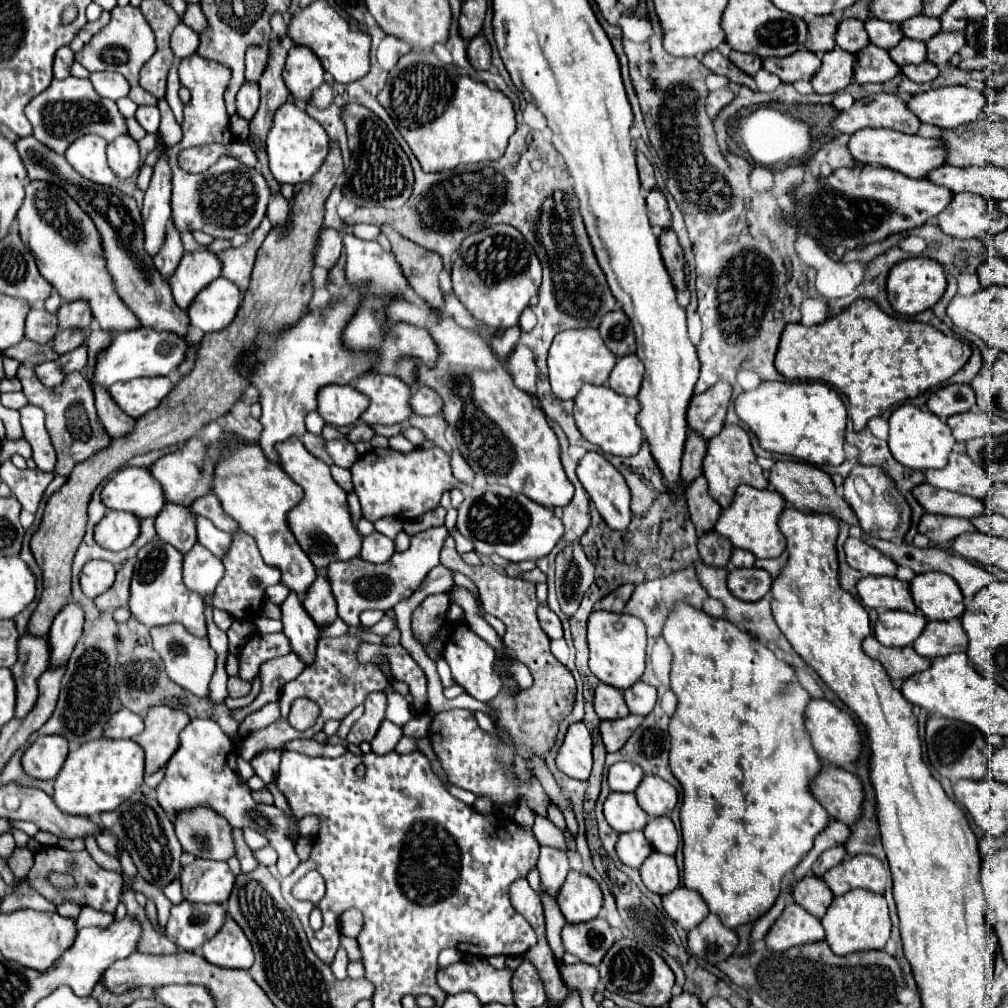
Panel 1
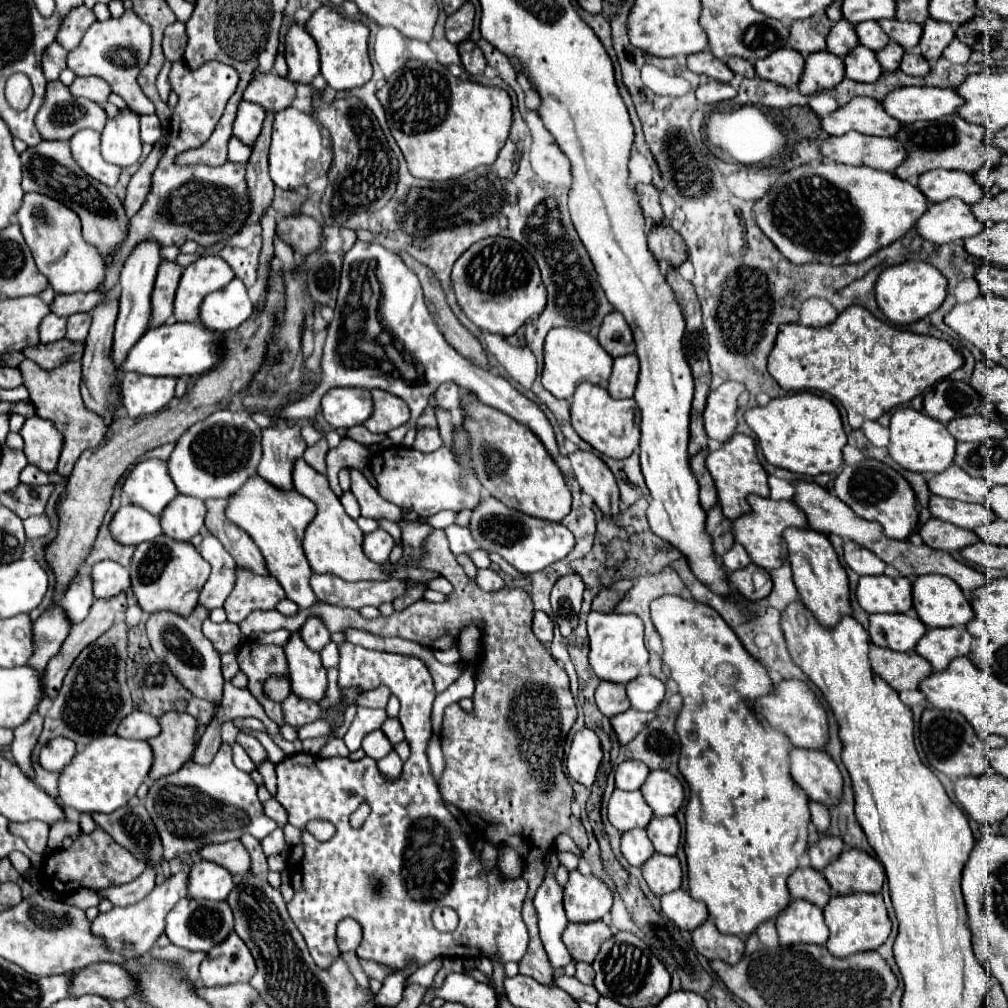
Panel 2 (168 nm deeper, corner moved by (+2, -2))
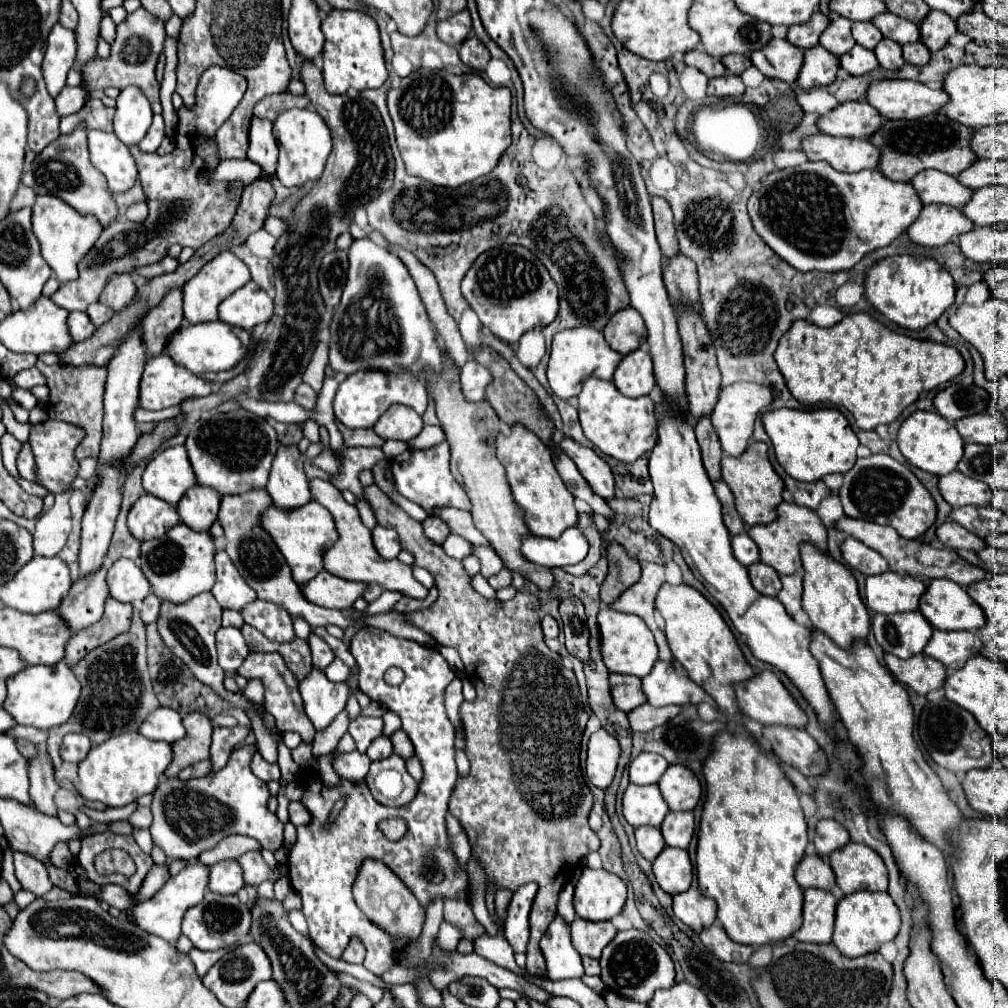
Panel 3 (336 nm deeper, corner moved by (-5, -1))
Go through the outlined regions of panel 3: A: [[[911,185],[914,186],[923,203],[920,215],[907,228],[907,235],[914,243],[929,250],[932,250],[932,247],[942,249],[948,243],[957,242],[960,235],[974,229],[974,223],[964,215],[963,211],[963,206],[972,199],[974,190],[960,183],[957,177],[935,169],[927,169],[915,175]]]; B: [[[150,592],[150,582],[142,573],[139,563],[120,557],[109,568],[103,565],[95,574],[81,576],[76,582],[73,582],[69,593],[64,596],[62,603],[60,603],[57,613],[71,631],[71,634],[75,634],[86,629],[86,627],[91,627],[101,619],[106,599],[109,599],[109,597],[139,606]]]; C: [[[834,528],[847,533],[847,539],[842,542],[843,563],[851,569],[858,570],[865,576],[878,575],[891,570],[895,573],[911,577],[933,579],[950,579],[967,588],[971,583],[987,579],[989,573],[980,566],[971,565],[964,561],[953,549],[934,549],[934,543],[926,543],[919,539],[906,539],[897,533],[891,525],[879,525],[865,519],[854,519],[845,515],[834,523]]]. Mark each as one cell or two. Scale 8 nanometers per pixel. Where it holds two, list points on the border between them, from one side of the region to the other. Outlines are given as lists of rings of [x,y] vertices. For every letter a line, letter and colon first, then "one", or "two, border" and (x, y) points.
A: two, border (923, 205), (943, 203), (962, 208)
B: two, border (107, 567), (105, 582), (109, 596)
C: two, border (847, 536), (853, 536), (873, 548), (887, 562), (889, 569)

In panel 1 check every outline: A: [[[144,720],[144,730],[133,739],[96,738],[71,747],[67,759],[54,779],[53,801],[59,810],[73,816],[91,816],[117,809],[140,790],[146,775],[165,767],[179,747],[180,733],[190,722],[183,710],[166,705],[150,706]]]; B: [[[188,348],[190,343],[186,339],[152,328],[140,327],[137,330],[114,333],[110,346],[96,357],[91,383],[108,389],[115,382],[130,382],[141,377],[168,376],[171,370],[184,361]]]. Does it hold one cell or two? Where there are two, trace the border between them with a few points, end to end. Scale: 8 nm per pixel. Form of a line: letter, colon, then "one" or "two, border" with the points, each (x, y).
A: two, border (131, 739), (143, 751), (143, 773), (145, 775)
B: one

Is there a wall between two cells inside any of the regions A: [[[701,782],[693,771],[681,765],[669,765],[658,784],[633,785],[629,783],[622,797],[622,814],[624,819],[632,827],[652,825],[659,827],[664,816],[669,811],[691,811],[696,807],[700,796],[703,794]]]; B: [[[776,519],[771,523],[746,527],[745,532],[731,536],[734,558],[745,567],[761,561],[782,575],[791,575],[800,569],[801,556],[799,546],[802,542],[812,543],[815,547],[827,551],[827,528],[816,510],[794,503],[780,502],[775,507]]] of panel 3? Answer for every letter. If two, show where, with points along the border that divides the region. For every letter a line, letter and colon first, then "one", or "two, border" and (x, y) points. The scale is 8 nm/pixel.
A: two, border (657, 784), (656, 786), (669, 810)
B: two, border (745, 531), (756, 545), (760, 560)

